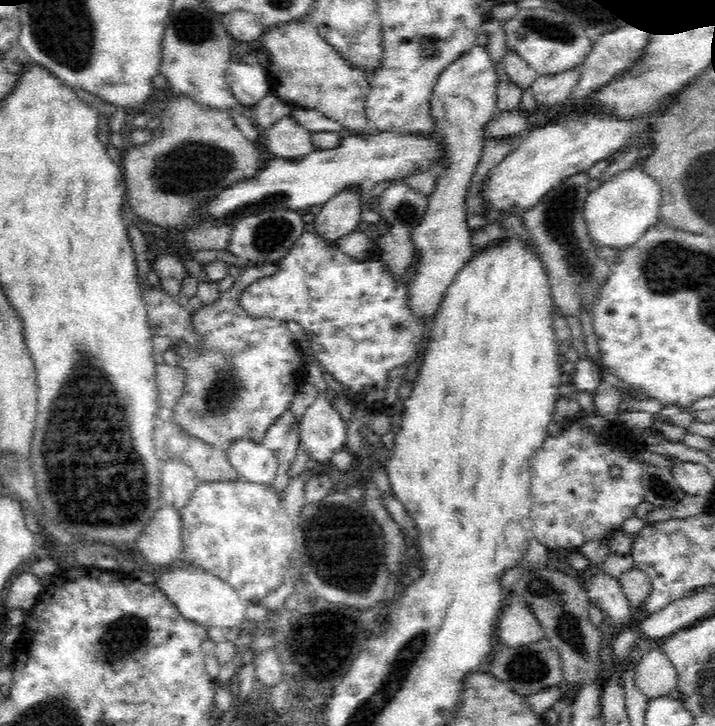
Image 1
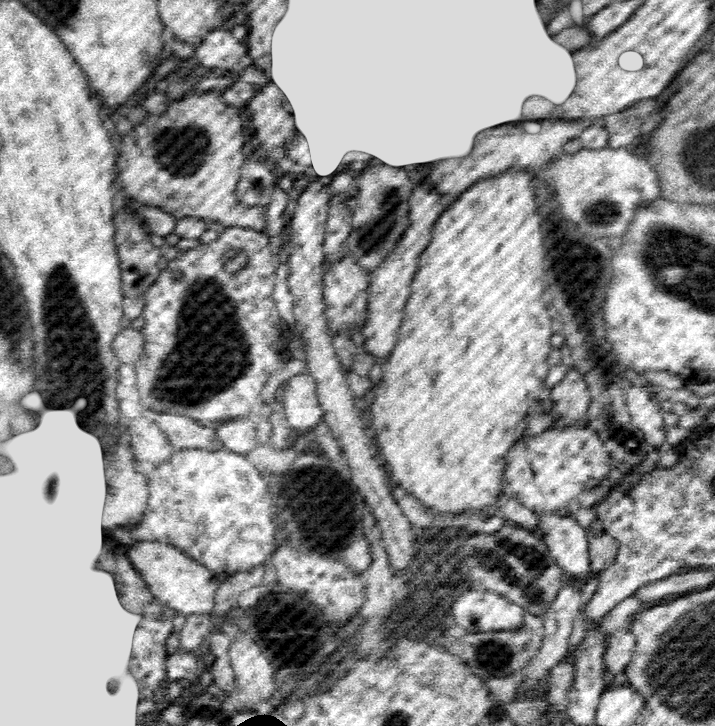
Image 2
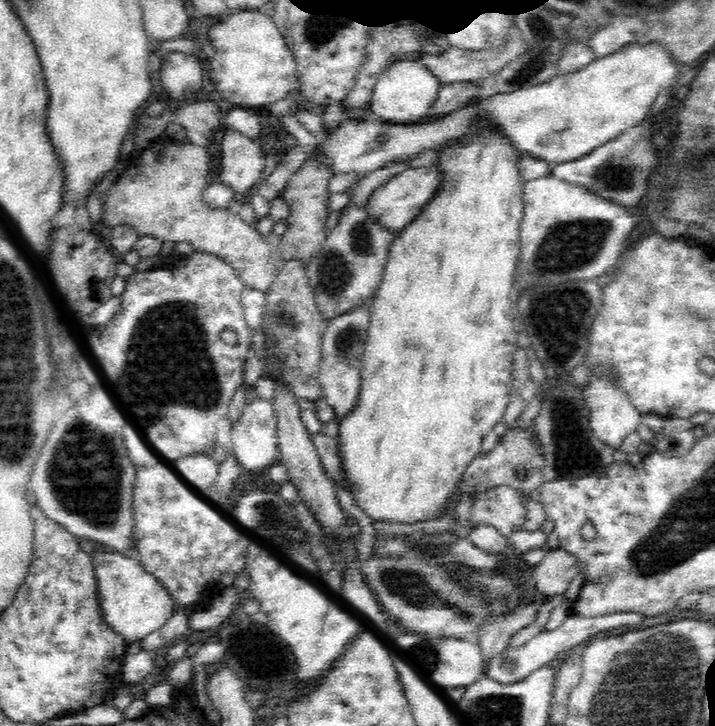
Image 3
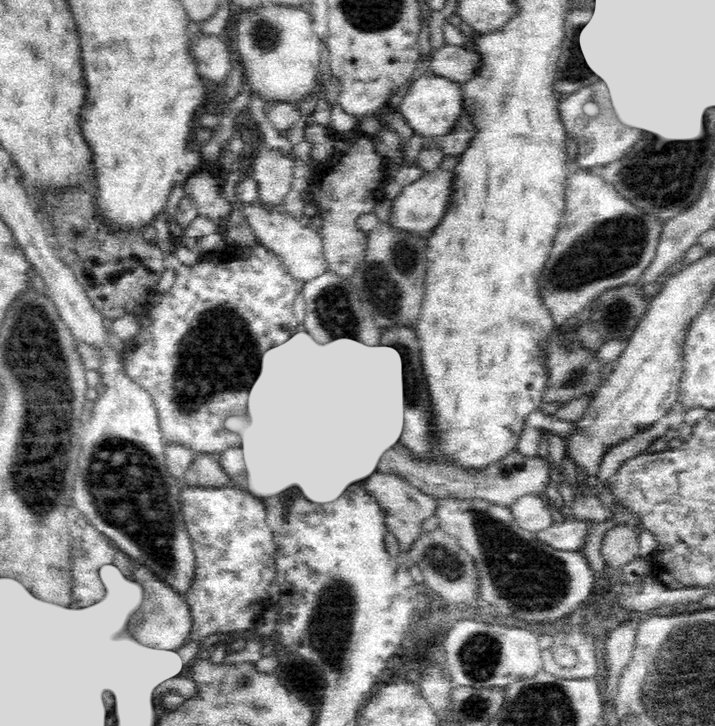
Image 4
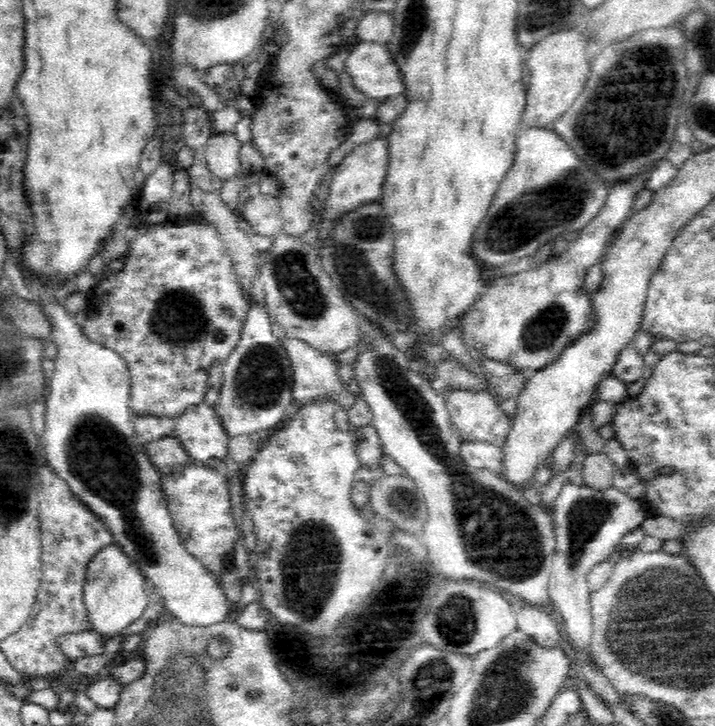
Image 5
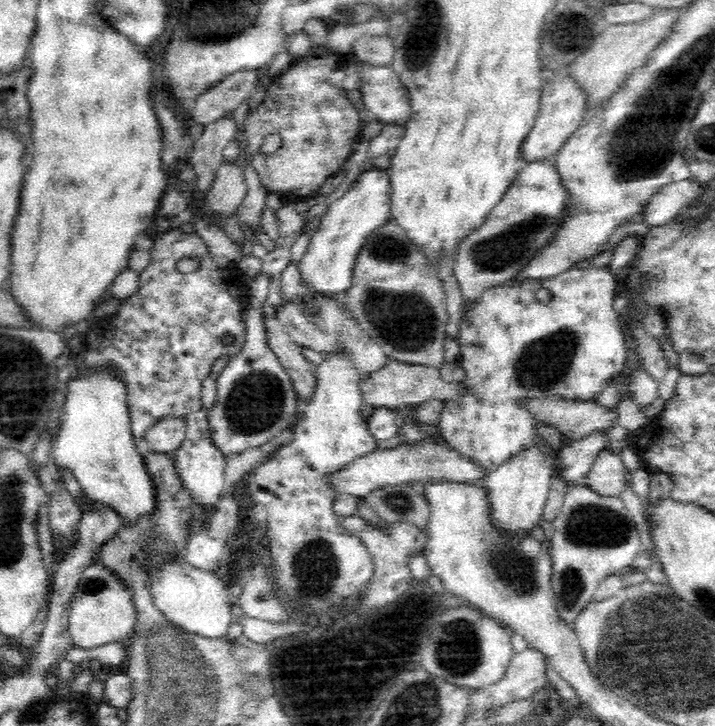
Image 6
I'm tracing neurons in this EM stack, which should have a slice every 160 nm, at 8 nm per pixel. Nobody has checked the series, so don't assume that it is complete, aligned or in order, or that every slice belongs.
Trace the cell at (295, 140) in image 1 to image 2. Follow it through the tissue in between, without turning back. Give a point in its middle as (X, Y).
(275, 127)

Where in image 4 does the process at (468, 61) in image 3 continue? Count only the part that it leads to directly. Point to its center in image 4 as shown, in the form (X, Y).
(459, 64)

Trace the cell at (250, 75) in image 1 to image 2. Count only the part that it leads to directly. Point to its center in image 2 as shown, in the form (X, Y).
(221, 50)

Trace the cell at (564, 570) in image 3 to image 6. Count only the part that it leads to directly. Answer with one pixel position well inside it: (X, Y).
(608, 475)

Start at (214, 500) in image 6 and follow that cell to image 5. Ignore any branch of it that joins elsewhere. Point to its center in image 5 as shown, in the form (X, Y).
(201, 431)

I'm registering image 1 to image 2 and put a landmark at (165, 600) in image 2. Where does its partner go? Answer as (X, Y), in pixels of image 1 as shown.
(186, 635)

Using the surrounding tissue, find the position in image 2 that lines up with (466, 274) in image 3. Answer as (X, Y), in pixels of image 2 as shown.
(491, 243)

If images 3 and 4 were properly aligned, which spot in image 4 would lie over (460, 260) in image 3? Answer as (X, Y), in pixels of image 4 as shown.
(509, 258)

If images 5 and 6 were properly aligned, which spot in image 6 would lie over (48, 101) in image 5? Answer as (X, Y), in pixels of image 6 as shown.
(66, 109)

